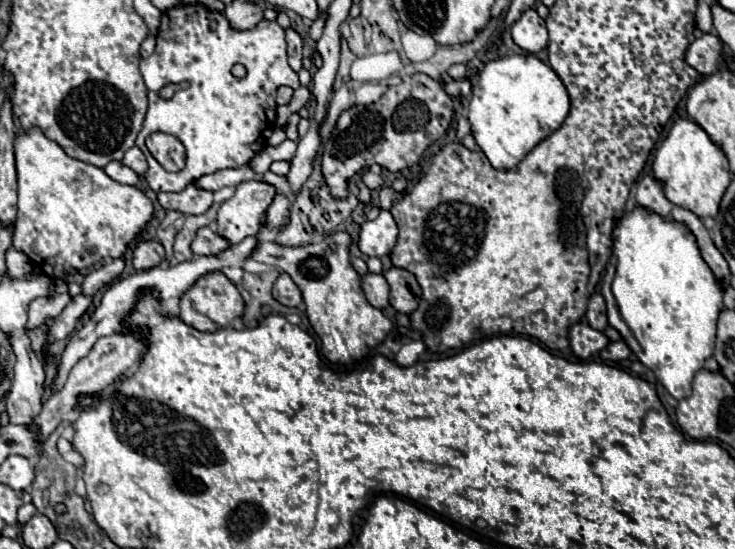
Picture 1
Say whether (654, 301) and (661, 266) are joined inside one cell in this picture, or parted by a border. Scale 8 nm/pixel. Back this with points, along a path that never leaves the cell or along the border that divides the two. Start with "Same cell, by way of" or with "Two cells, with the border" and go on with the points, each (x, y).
Same cell, by way of (655, 284)

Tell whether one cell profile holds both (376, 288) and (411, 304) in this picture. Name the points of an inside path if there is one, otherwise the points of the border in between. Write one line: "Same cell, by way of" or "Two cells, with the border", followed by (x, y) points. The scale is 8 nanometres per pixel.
Two cells, with the border (382, 274), (385, 277), (386, 283), (389, 283), (390, 305)

